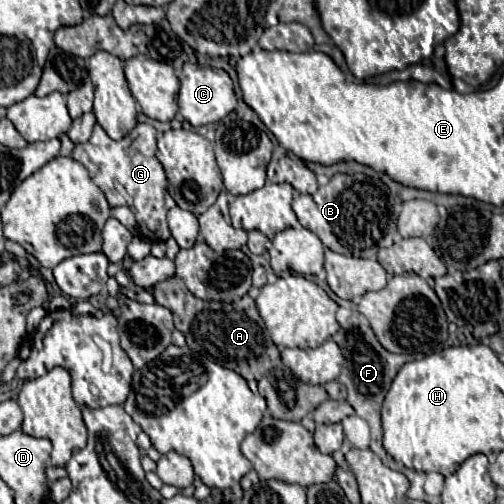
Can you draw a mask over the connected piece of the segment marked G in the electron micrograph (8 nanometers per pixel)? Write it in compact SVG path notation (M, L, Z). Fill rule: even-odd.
M137 123L121 141L113 141L101 125L95 125L87 143L79 143L73 151L73 159L83 163L91 181L105 193L111 207L125 205L137 219L137 231L145 241L167 241L171 237L167 227L167 211L175 205L167 191L167 177L163 165L155 157L157 141L155 129L147 123Z

